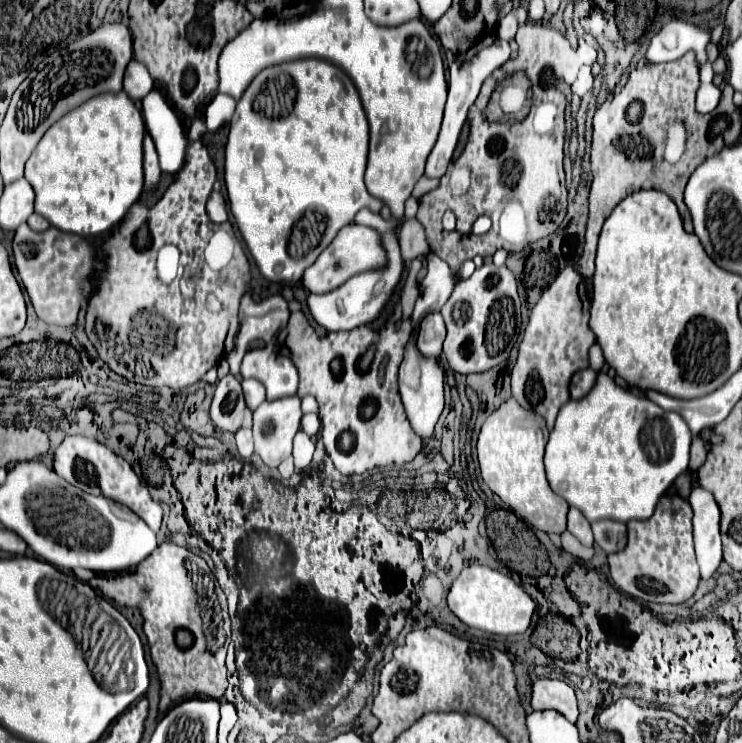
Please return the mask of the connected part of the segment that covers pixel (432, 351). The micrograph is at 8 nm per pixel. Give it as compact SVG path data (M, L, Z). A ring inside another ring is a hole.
M429 313L419 327L417 347L425 357L439 357L441 355L441 343L445 339L445 325L439 313Z

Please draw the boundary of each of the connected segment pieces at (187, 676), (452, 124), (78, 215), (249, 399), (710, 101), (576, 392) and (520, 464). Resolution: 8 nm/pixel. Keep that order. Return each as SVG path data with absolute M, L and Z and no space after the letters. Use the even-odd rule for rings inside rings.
M187 635L187 647L183 647L183 651L151 651L151 659L161 679L159 713L167 713L175 703L189 697L221 699L225 695L227 689L225 657L209 653L205 639L191 639L191 635ZM191 643L195 643L195 647L191 647ZM187 647L191 647L191 651L187 651Z
M495 41L493 45L481 49L471 61L453 61L453 65L449 67L449 95L447 95L447 107L445 107L445 117L443 117L443 125L441 125L441 133L439 133L439 139L427 159L427 167L425 167L424 175L429 178L441 178L441 175L447 171L449 167L449 161L451 161L451 155L453 155L453 149L457 145L457 137L459 137L459 131L467 119L467 111L469 107L475 103L477 95L479 95L479 89L481 89L481 83L495 71L499 69L501 65L505 65L511 57L511 49L509 49L509 43L507 41Z
M125 91L95 95L75 111L69 111L35 147L25 167L25 179L35 191L35 213L43 215L53 227L79 237L99 237L111 231L143 191L143 137L145 123L141 111Z
M243 379L241 385L243 385L247 407L255 411L265 401L265 387L257 379Z
M707 61L701 67L701 87L697 91L697 111L699 113L711 113L719 103L721 89L715 87L711 81L713 81L713 67Z
M581 369L573 375L571 379L571 385L569 385L569 393L571 393L571 399L581 399L583 395L589 393L589 389L593 387L597 379L597 373L591 371L591 369Z
M507 399L485 419L477 439L477 455L485 485L493 493L497 493L505 505L509 505L535 529L541 529L545 533L563 533L569 505L563 497L551 491L545 479L543 451L547 435L549 431L543 417L537 417L533 411L519 407L515 399Z

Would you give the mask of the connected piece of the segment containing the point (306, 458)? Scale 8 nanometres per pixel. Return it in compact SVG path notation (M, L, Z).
M299 431L295 435L295 445L293 445L293 457L295 457L295 467L297 469L305 469L311 463L315 451L315 443L311 441L311 437L303 431Z

